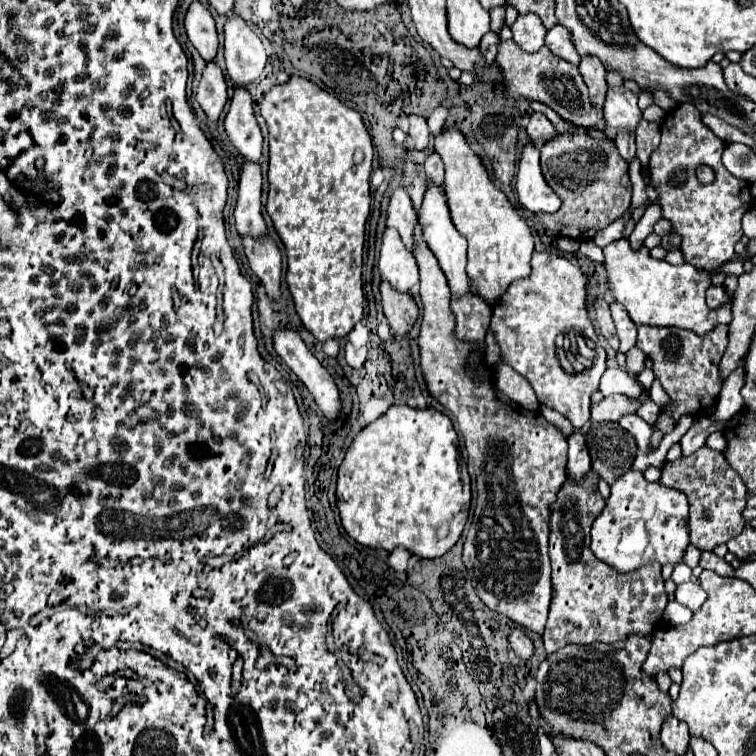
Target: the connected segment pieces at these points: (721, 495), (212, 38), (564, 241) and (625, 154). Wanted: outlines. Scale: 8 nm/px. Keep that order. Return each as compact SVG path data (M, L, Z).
M702 446L688 458L666 462L660 482L666 488L674 488L686 494L690 502L690 542L698 550L712 550L716 544L724 544L730 538L736 538L746 526L742 510L746 506L748 490L740 476L726 464L722 452Z
M192 2L184 16L184 28L186 28L188 40L194 44L194 48L200 52L200 56L206 62L216 56L216 50L218 50L216 26L206 6L202 6L200 2Z
M566 237L557 238L557 248L563 253L576 253L578 252L580 245L580 240Z
M626 129L617 131L615 142L619 154L630 163L636 157L635 133Z

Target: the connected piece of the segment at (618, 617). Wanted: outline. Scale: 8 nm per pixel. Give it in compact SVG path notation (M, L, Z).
M592 470L582 482L566 482L558 492L556 502L550 504L550 562L552 562L552 604L546 630L542 634L546 652L556 652L566 644L592 644L592 642L606 642L614 644L626 640L632 632L650 634L662 624L662 612L666 608L668 596L664 592L664 580L660 576L660 566L642 566L642 570L632 570L630 574L618 574L612 566L598 562L590 550L590 526L594 516L598 516L606 500L598 492L600 476Z

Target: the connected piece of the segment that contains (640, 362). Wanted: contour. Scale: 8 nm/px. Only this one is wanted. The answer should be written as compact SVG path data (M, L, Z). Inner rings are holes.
M634 346L628 354L626 354L626 372L632 376L632 378L636 378L636 372L640 372L640 370L644 370L644 360L646 360L646 356Z

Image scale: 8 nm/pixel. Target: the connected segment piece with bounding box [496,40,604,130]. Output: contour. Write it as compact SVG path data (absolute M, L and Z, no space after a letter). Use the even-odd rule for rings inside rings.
M514 40L500 42L496 64L502 70L506 94L510 98L518 98L518 100L524 98L524 100L542 102L542 104L550 106L558 116L562 116L570 124L574 124L578 128L584 128L584 130L602 128L604 114L602 114L602 110L592 106L592 102L588 98L588 88L582 82L582 76L578 74L578 68L574 64L554 56L546 46L540 48L538 52L534 52L534 54L528 54Z

